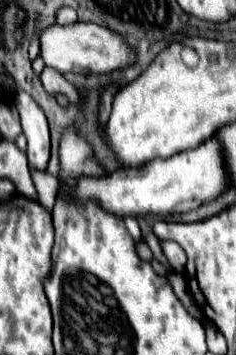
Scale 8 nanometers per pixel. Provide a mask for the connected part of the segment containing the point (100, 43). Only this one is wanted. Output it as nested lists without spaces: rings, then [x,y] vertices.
[[[76,21],[72,25],[50,25],[44,29],[44,37],[40,37],[42,41],[42,49],[40,55],[44,57],[44,63],[48,67],[58,69],[60,73],[112,73],[118,71],[130,63],[136,61],[136,55],[132,51],[132,47],[128,43],[122,41],[120,35],[116,35],[114,31],[94,25],[94,23],[82,23]]]

